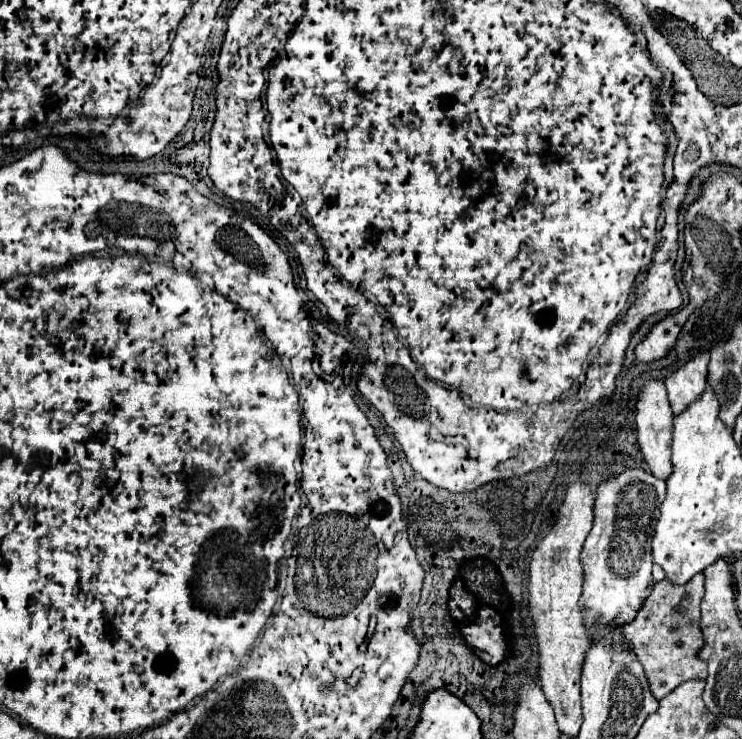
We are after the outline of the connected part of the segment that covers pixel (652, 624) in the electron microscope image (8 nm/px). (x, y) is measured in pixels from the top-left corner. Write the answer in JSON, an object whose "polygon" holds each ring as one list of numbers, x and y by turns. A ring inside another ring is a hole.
{"polygon":[[703,573,691,577,685,585,669,585,669,581,663,579,653,585,653,591,645,599,645,605,637,613,637,617,629,625,615,629,613,645,625,645,625,649,633,649,635,657,641,661,645,669,651,693,657,699,663,699,677,685,689,679,707,677,707,665,699,657,699,651,705,645,699,625,701,597,703,597]]}

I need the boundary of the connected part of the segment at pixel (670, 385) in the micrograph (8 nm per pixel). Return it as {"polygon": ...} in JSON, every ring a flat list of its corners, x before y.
{"polygon":[[703,349,695,357,691,357,683,367,669,373,665,385,673,413,681,413,691,401,695,401,703,393,707,383,707,365,709,351]]}

